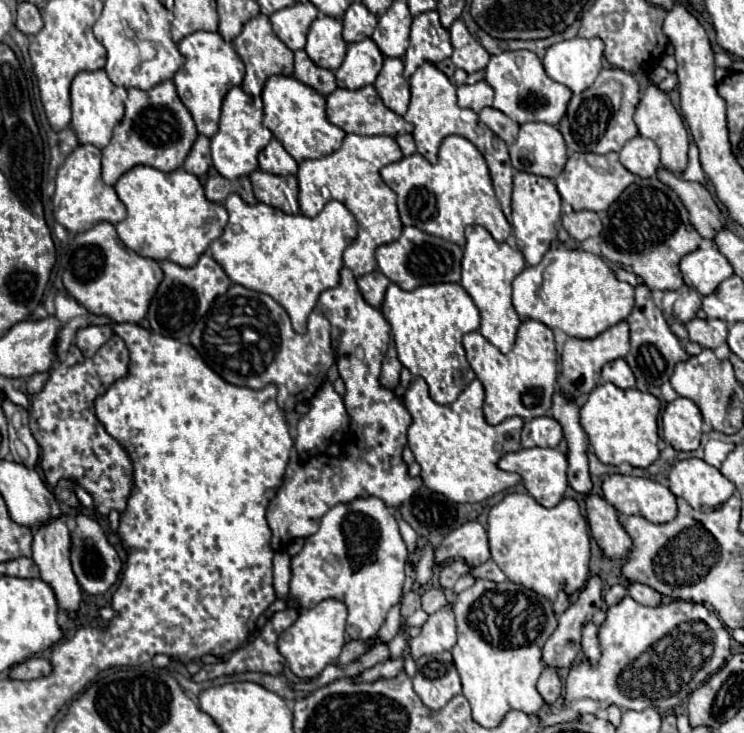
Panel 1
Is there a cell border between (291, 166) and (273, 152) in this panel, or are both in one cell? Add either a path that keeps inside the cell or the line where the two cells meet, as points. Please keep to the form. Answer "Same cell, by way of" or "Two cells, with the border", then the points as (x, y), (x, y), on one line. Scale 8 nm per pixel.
Same cell, by way of (284, 158)

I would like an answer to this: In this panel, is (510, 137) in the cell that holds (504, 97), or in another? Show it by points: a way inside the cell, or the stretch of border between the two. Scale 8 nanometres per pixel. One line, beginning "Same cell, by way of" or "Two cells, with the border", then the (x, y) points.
Two cells, with the border (492, 107), (496, 108), (498, 111), (503, 112), (503, 114), (506, 114), (511, 120), (515, 120), (515, 122), (518, 122), (520, 125)

